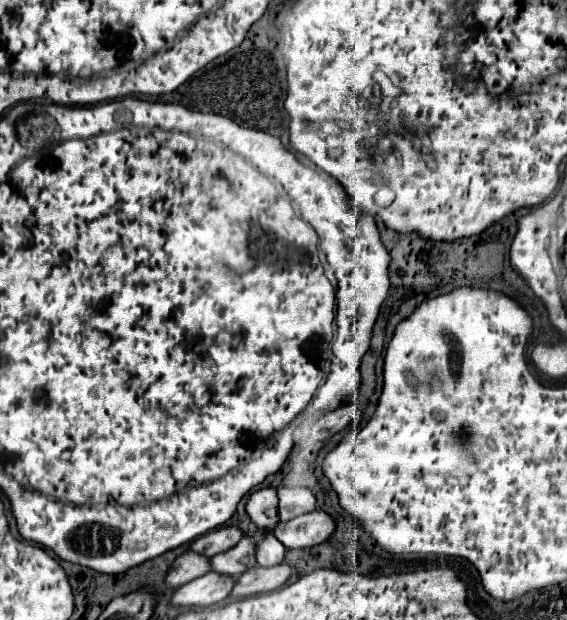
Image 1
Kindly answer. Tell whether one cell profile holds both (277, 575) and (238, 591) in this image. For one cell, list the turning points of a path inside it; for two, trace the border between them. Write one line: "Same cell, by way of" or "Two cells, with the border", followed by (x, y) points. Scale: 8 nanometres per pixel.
Same cell, by way of (257, 584)

